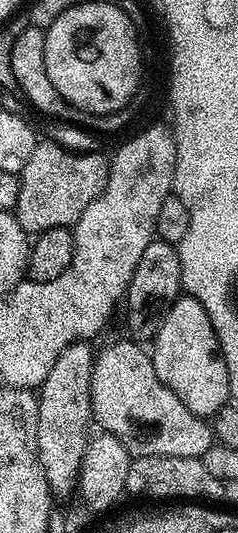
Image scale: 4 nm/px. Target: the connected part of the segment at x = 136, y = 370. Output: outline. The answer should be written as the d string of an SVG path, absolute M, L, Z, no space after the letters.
M127 339L116 340L95 353L90 382L93 421L100 423L107 435L123 442L133 457L203 458L214 443L211 423L190 414L178 394L158 378L151 355L145 349L143 352L135 339Z

